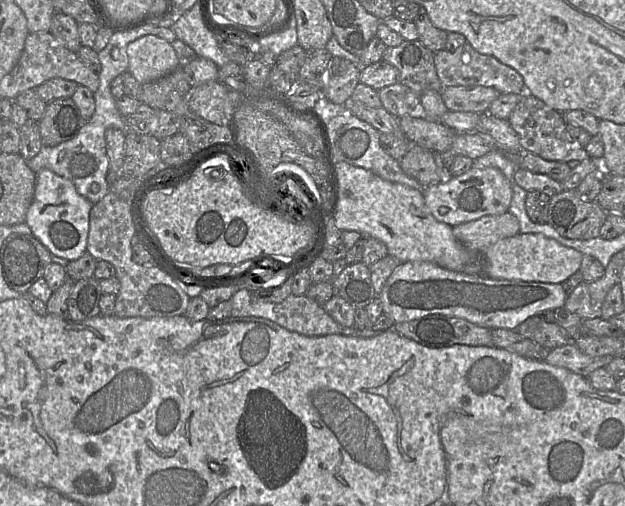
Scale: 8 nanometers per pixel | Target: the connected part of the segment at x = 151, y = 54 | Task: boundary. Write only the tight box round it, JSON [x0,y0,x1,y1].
[127,35,179,83]

